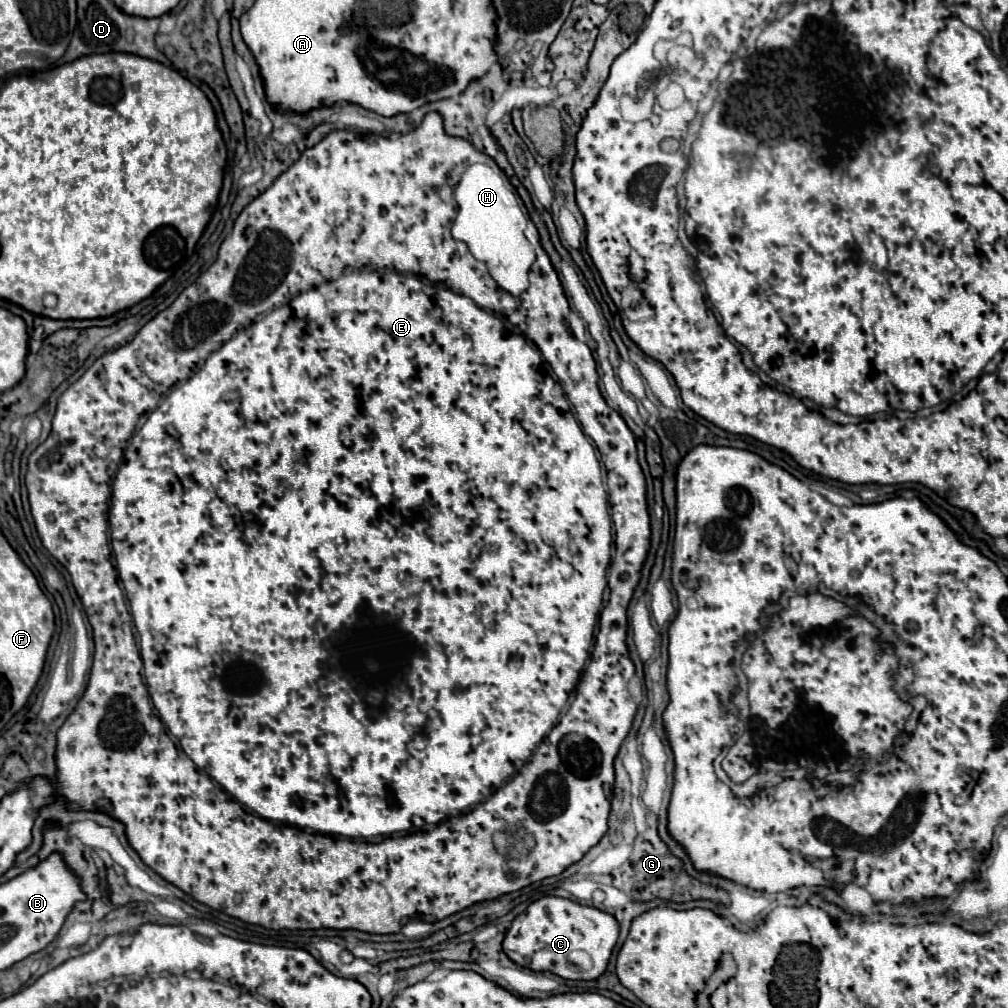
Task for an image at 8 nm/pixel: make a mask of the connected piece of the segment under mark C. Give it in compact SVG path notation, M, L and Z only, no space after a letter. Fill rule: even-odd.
M549 895L515 917L505 935L503 951L511 961L533 971L549 971L563 979L597 979L607 969L617 935L619 923L613 915Z

